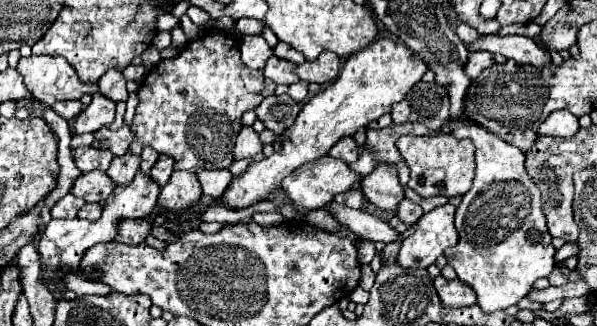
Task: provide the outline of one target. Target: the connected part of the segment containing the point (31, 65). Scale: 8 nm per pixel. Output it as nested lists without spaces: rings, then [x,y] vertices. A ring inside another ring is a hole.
[[[31,55],[21,57],[17,71],[25,77],[25,85],[33,97],[45,107],[57,101],[81,99],[85,93],[95,93],[97,85],[85,85],[71,69],[65,57]]]

